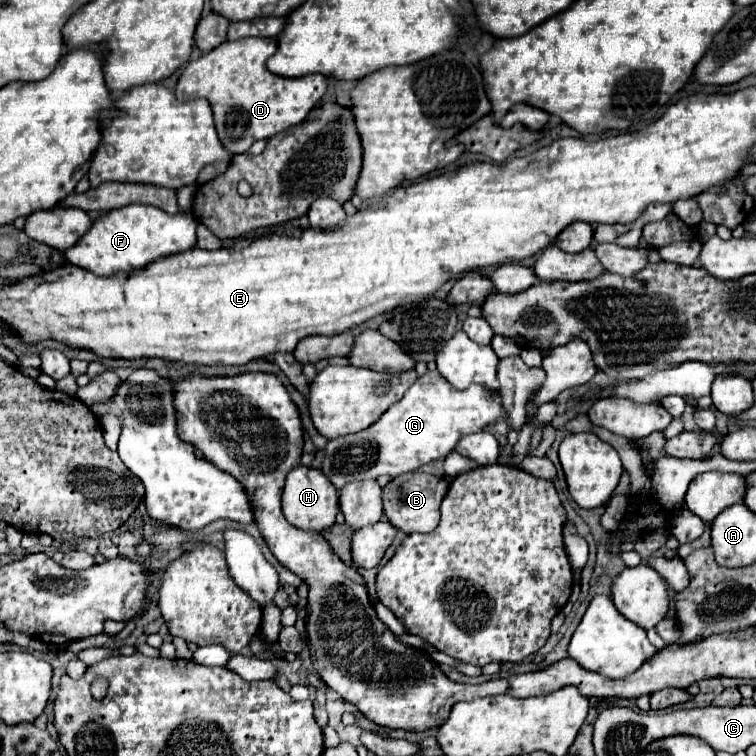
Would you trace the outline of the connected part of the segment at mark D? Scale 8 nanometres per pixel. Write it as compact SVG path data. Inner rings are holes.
M243 38L223 42L219 48L203 54L187 64L175 86L179 102L195 98L209 100L215 114L215 128L223 148L229 154L243 154L255 140L271 138L295 124L299 124L327 90L327 78L303 76L283 78L265 68L269 56L275 54L277 42L273 38Z

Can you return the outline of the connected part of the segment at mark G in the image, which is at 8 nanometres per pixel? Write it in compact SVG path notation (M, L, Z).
M425 372L407 390L403 400L393 404L375 424L357 434L329 440L323 448L325 458L321 462L321 472L337 490L363 476L375 478L379 474L399 476L413 472L431 460L445 458L461 436L481 432L503 412L499 394L493 396L477 384L467 390L457 390L439 372Z

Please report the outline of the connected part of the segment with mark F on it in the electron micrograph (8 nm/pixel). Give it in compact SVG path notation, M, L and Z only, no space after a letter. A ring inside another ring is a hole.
M127 204L127 208L115 208L99 216L91 230L87 230L79 242L65 250L67 262L91 270L99 276L111 276L117 272L133 272L155 258L185 252L195 246L195 224L191 214L167 214L161 208L149 204Z

